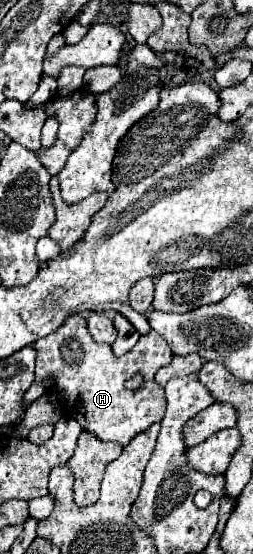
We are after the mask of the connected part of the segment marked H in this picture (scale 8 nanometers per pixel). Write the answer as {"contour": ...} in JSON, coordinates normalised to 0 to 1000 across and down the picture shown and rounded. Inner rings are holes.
{"contour":[[[289,567],[233,596],[146,614],[130,628],[146,632],[138,690],[194,682],[194,700],[241,708],[241,722],[265,729],[289,726],[265,747],[296,755],[336,780],[360,780],[391,794],[447,794],[494,805],[549,780],[573,780],[597,765],[644,758],[660,722],[652,704],[613,690],[613,675],[636,661],[676,657],[692,639],[613,596],[557,606],[534,628],[494,643],[455,643],[431,621],[383,621],[360,610],[336,570]],[[534,675],[565,679],[565,697],[542,704],[494,704],[494,690]]]}

